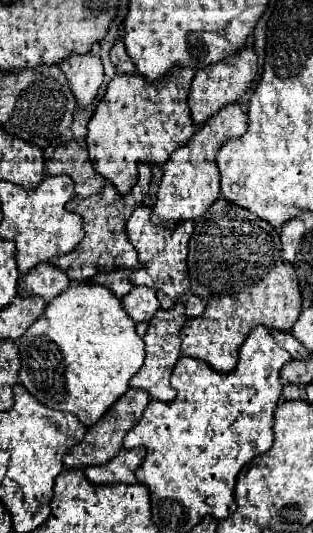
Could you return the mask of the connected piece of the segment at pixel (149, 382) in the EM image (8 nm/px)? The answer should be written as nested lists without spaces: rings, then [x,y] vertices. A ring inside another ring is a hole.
[[[177,302],[173,308],[169,310],[163,310],[159,308],[153,316],[153,320],[149,322],[149,328],[143,336],[143,342],[145,342],[145,362],[143,366],[139,368],[139,372],[133,376],[131,380],[131,388],[141,388],[141,390],[147,390],[151,398],[155,400],[175,400],[177,396],[177,390],[169,384],[169,378],[171,378],[171,372],[173,372],[173,366],[175,362],[181,358],[181,338],[179,338],[179,332],[185,324],[185,304],[183,302]]]

